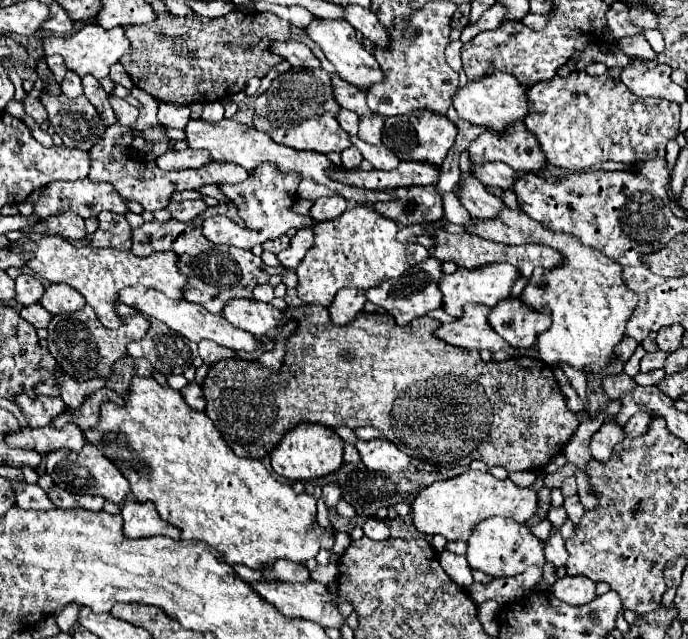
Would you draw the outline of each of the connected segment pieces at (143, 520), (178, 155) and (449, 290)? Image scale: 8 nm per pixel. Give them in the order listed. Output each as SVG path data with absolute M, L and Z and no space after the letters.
M125 501L121 509L123 517L123 533L125 537L153 537L153 535L165 535L171 539L179 539L179 531L163 521L151 501L139 503L139 501Z
M183 149L183 151L165 151L155 159L159 169L175 171L175 169L195 169L199 165L205 165L209 161L209 153L195 151L195 149Z
M487 263L477 269L457 269L451 275L443 275L439 279L439 291L443 293L443 309L451 317L463 315L463 305L465 303L479 303L487 307L495 307L501 299L505 299L511 291L513 281L517 279L517 269L507 263Z

